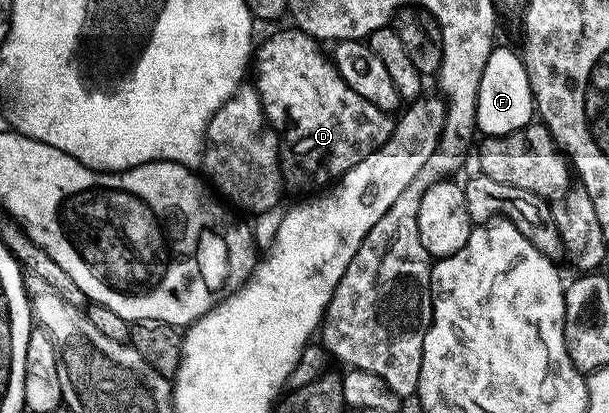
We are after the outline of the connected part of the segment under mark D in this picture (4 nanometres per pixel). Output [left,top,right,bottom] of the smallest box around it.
[254,30,394,193]

